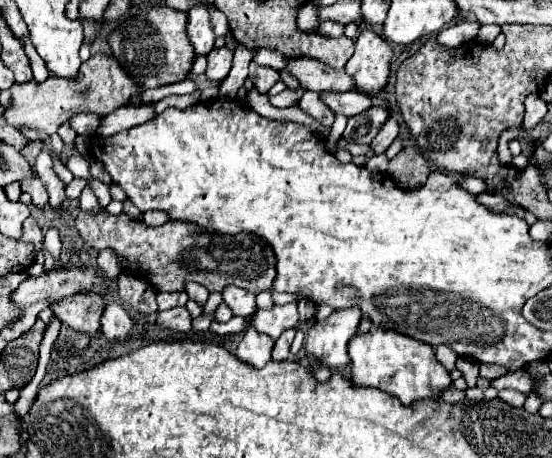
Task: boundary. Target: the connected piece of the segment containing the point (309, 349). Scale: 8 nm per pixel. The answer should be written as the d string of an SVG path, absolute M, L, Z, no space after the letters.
M358 307L334 311L326 321L318 321L310 327L304 341L306 353L328 369L348 365L348 343L358 331L358 323Z

